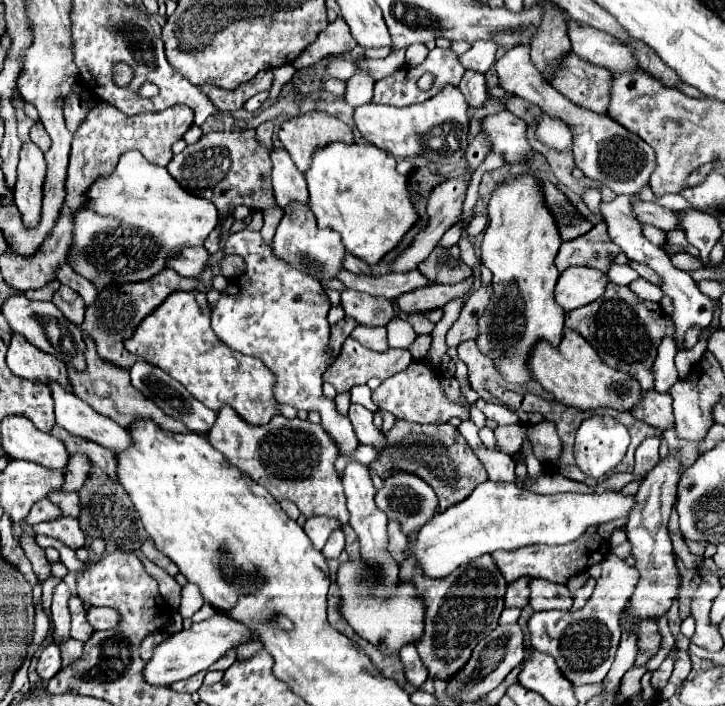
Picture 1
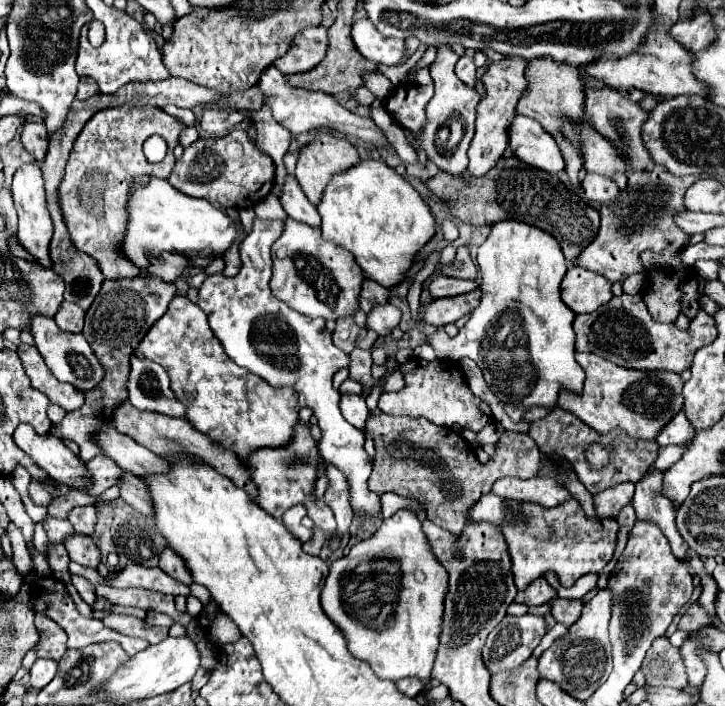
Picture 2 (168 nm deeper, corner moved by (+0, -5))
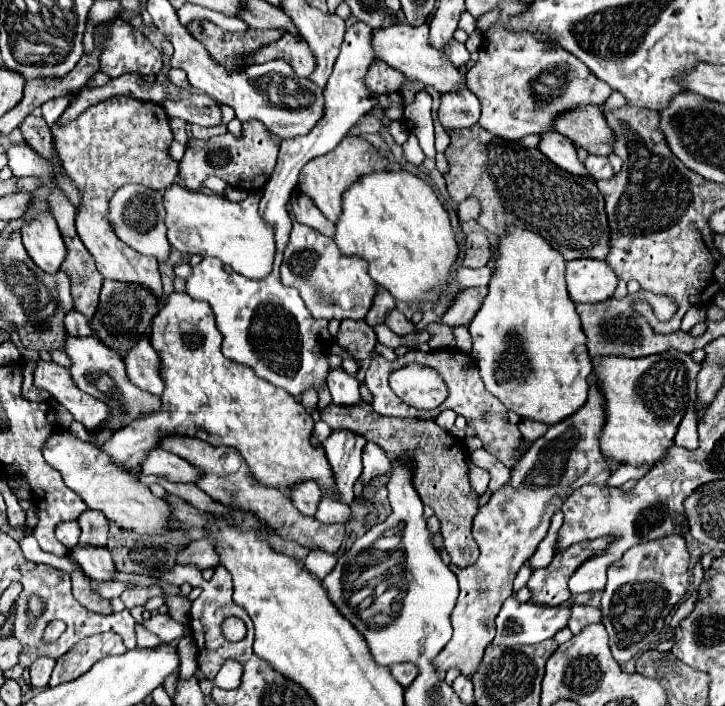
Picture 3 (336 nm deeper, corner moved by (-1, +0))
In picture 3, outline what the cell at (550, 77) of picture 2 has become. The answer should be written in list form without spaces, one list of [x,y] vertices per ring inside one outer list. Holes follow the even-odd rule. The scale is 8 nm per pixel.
[[[596,104],[578,106],[558,114],[552,128],[570,138],[576,148],[584,148],[588,154],[608,156],[612,152],[612,130]]]

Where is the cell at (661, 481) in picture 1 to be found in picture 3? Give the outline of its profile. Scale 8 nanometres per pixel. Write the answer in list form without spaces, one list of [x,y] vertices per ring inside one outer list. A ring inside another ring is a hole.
[[[678,534],[648,540],[632,546],[608,568],[608,582],[602,592],[602,624],[610,636],[610,650],[620,668],[630,662],[640,648],[654,646],[664,628],[664,618],[684,598],[690,586],[690,554]]]

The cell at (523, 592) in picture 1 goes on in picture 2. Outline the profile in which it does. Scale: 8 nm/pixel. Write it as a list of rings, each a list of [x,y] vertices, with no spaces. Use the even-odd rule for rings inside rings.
[[[539,577],[539,581],[533,581],[525,591],[519,591],[515,601],[525,605],[545,605],[557,597],[557,591],[545,581],[545,577]]]

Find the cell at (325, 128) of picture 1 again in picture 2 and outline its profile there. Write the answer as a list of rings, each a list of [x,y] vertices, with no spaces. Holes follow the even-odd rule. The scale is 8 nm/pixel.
[[[319,133],[313,143],[299,151],[295,177],[307,199],[317,205],[327,181],[357,163],[359,153],[347,139],[339,139],[331,133]]]

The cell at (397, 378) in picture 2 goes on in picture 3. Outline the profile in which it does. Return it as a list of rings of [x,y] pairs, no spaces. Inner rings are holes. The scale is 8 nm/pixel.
[[[408,364],[400,370],[394,370],[390,380],[394,394],[400,396],[410,406],[432,410],[444,402],[444,380],[440,380],[440,376],[432,372],[432,386],[428,386],[428,368],[420,364]]]

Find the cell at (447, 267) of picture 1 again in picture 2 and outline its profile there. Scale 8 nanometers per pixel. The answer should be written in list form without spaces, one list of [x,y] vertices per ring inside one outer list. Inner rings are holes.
[[[463,245],[457,249],[455,261],[451,265],[443,267],[443,275],[463,277],[463,279],[475,279],[477,277],[477,267],[475,267],[475,261],[471,259],[469,245]]]

